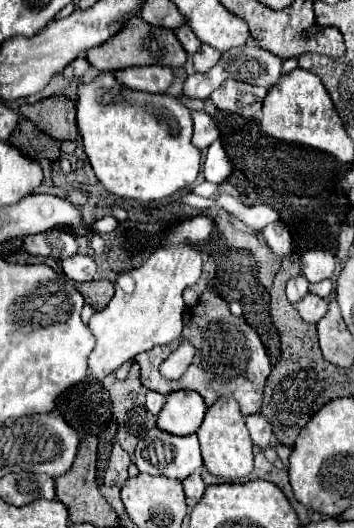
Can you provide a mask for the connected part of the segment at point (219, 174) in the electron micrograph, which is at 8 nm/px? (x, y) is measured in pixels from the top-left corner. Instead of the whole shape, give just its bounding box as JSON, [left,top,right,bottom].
[203,140,233,184]

